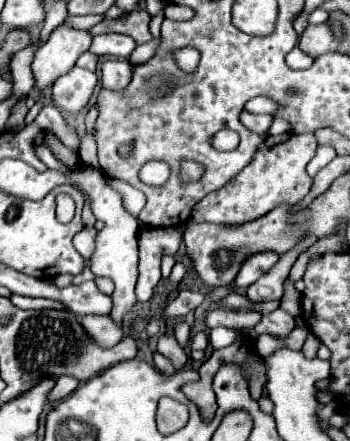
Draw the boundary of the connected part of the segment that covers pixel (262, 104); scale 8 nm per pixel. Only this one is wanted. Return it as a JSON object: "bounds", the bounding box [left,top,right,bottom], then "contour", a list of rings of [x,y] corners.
{"bounds":[245,95,281,115],"contour":[[[265,95],[253,97],[245,105],[245,111],[251,111],[251,113],[269,113],[269,115],[275,115],[279,109],[281,109],[281,105],[277,101],[273,101],[273,99],[265,97]]]}

